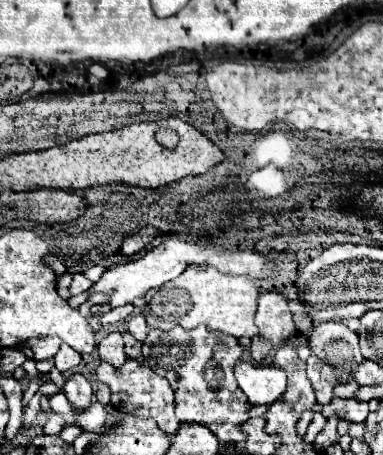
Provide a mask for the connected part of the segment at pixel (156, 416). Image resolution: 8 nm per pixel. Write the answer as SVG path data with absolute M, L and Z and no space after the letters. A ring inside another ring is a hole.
M128 359L120 369L108 365L108 363L100 363L96 369L96 379L104 385L110 387L112 391L112 399L110 403L120 409L120 411L128 411L132 415L144 417L144 419L154 419L158 423L158 427L166 433L174 433L180 427L180 421L174 415L174 393L170 387L170 381L158 373L154 373L150 367L140 365L132 359Z

